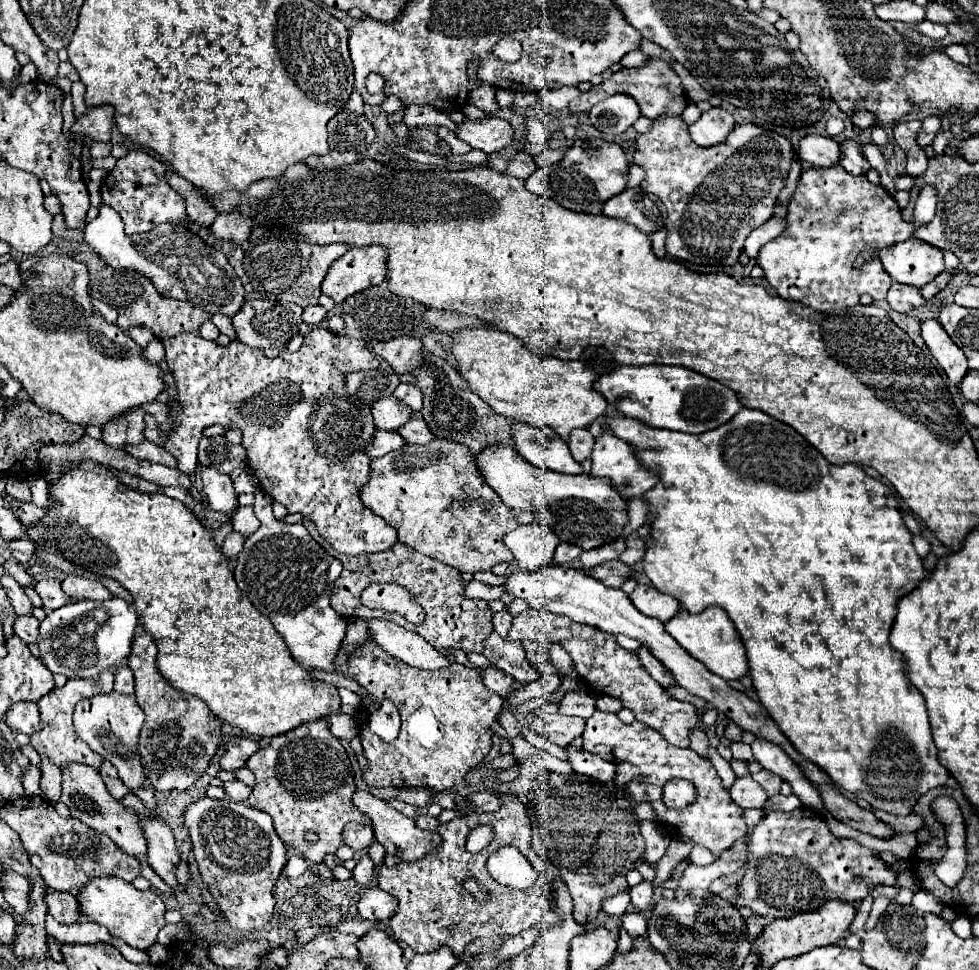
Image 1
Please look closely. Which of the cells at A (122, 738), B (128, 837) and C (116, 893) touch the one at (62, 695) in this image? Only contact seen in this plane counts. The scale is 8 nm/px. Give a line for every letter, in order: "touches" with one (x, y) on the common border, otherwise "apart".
A: touches (74, 726)
B: touches (80, 763)
C: apart

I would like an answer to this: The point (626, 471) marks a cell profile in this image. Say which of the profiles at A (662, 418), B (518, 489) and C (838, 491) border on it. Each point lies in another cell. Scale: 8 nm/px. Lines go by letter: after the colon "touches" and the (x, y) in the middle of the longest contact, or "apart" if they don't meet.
A: apart
B: touches (611, 484)
C: touches (636, 457)

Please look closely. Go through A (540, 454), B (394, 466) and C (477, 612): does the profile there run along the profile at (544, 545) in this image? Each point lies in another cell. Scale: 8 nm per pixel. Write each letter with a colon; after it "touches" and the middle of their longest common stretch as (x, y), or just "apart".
A: apart
B: touches (506, 544)
C: apart

